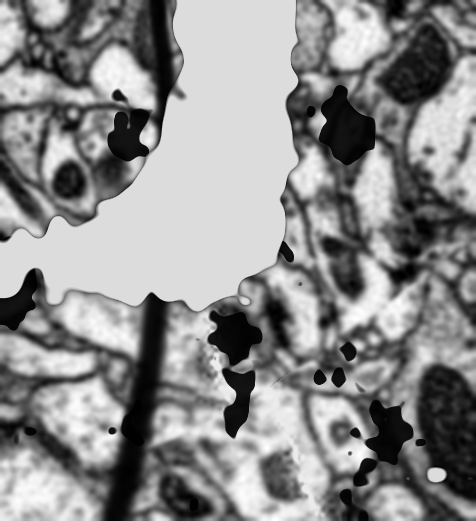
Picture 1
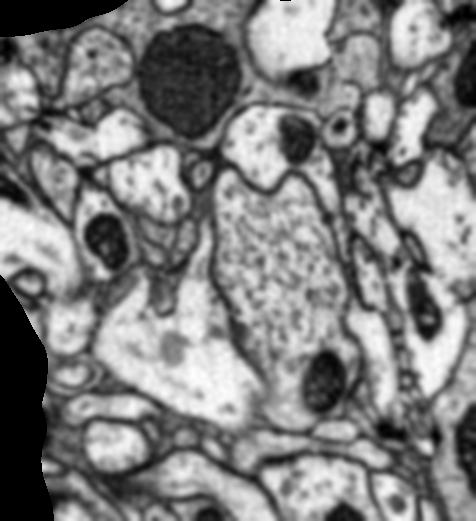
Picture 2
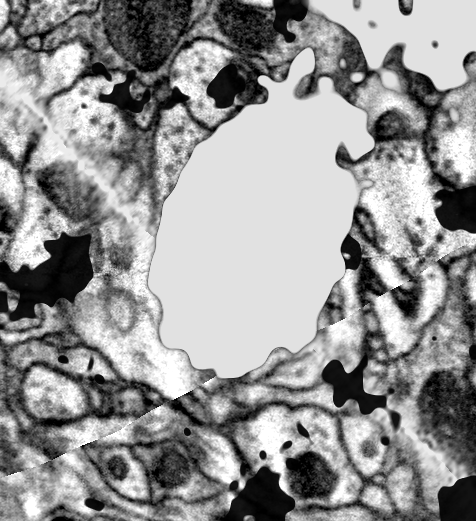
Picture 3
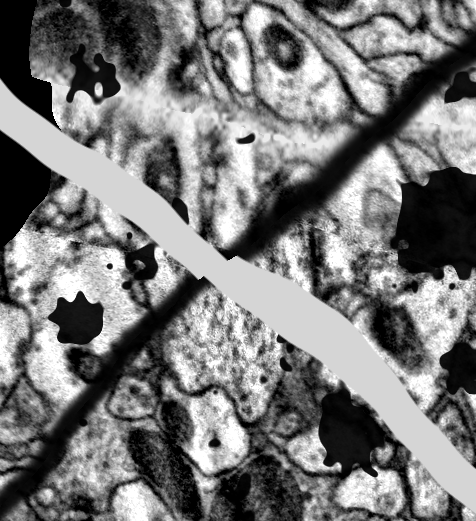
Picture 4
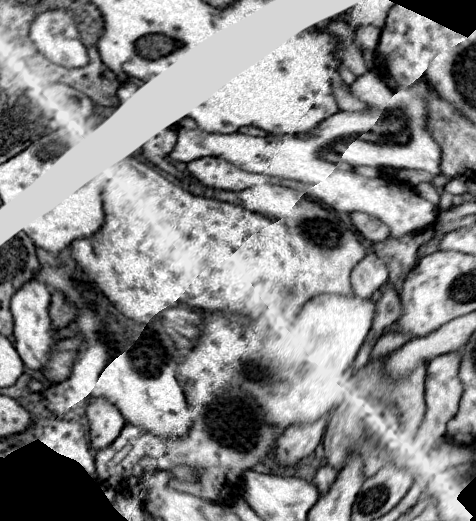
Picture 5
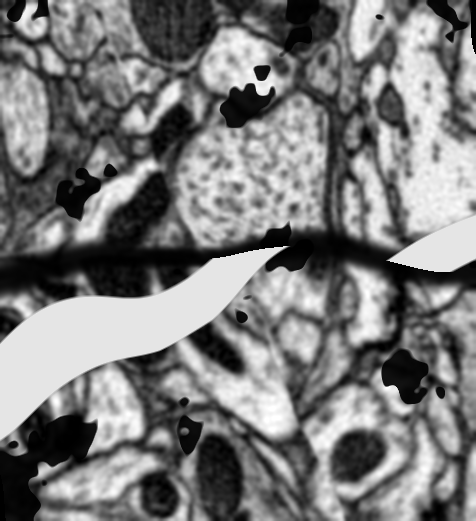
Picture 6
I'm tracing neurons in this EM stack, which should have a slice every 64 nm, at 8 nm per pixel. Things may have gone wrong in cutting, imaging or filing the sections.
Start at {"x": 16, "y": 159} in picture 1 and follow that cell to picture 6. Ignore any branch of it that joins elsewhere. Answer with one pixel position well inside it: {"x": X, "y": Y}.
{"x": 24, "y": 106}

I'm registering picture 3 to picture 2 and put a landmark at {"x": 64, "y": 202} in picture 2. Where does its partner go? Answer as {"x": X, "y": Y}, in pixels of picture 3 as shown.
{"x": 16, "y": 147}

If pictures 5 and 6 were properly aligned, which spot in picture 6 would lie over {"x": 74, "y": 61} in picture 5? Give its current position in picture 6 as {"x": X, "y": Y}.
{"x": 357, "y": 51}

